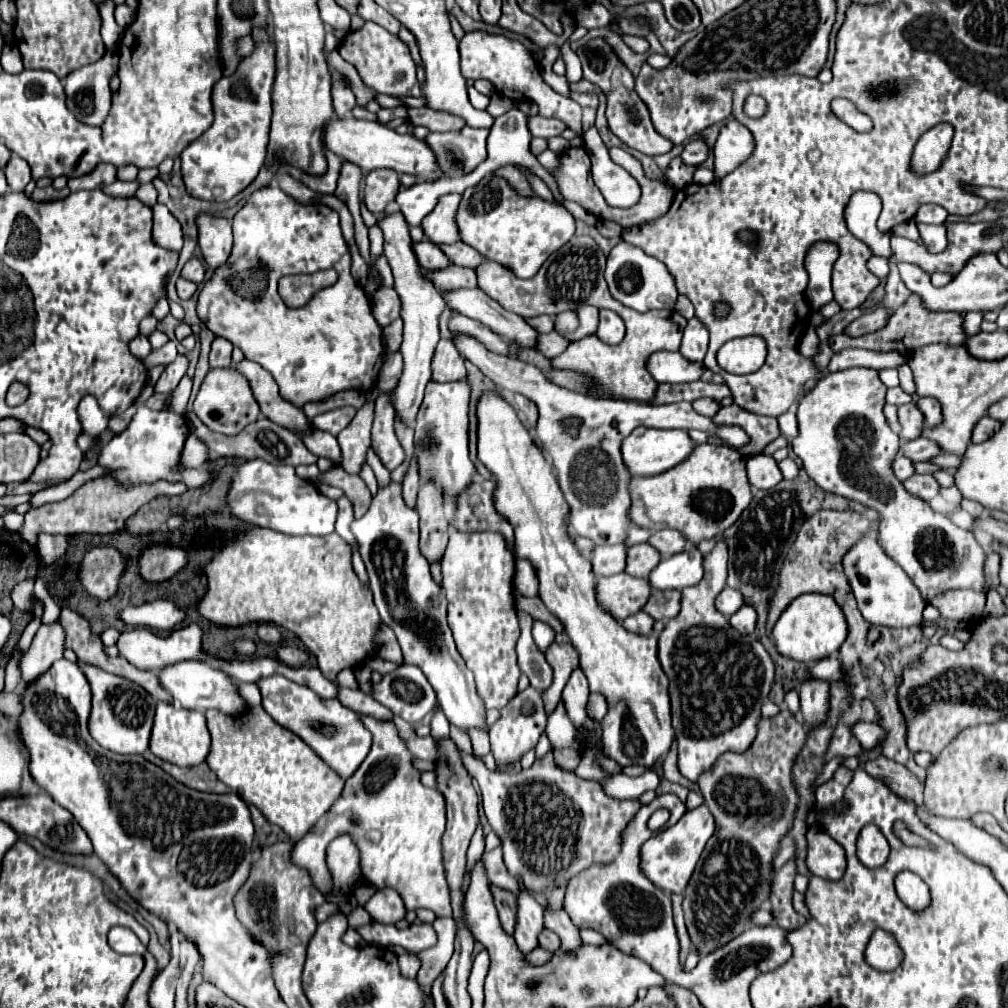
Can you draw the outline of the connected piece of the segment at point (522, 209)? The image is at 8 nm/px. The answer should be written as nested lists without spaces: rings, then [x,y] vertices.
[[[486,175],[476,187],[464,191],[456,213],[456,225],[466,245],[472,245],[484,259],[504,265],[522,279],[532,277],[576,231],[576,221],[566,207],[548,203],[536,195],[524,199],[504,179],[492,175]]]

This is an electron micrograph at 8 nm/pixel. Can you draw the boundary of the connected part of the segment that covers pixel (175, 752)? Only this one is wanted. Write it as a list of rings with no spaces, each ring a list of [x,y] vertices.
[[[158,703],[156,709],[156,719],[152,727],[152,737],[150,737],[150,751],[160,757],[162,761],[168,761],[178,767],[188,767],[188,765],[200,765],[200,761],[206,761],[210,749],[210,733],[206,729],[204,713],[200,711],[188,711],[188,709],[178,709],[170,703]]]

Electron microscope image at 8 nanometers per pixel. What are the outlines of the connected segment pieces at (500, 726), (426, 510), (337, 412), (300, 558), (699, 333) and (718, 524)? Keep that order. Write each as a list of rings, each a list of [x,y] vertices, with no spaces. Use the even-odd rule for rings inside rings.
[[[528,687],[526,691],[518,693],[502,711],[500,719],[490,727],[490,747],[492,755],[496,761],[496,771],[510,773],[512,765],[522,761],[522,757],[536,747],[540,735],[546,729],[546,713],[544,713],[544,703],[540,697],[540,691],[534,687]]]
[[[432,481],[420,487],[416,511],[420,515],[420,553],[424,553],[430,565],[440,563],[444,545],[448,545],[448,517],[442,491]]]
[[[340,407],[340,409],[332,409],[330,413],[316,415],[316,417],[312,419],[312,425],[314,425],[316,429],[320,429],[320,431],[338,435],[338,433],[352,421],[354,415],[356,415],[356,409],[354,409],[354,407]]]
[[[244,529],[240,537],[228,537],[228,541],[224,541],[220,547],[220,553],[206,563],[204,575],[208,579],[208,587],[204,597],[196,603],[196,611],[214,625],[230,627],[252,621],[272,623],[270,619],[280,619],[276,625],[292,631],[316,657],[318,669],[324,673],[324,677],[336,681],[340,669],[356,667],[374,653],[372,637],[380,625],[380,615],[372,601],[372,593],[362,587],[360,579],[352,571],[350,555],[350,545],[338,533],[328,537],[290,537],[272,529]]]
[[[692,317],[684,329],[680,353],[688,361],[702,361],[708,349],[708,329],[698,317]]]
[[[698,445],[684,465],[676,465],[676,469],[670,469],[668,473],[656,477],[632,477],[628,489],[632,497],[628,517],[632,517],[636,527],[660,531],[668,525],[668,529],[684,533],[694,545],[702,539],[722,535],[752,499],[746,479],[746,457],[716,445]]]

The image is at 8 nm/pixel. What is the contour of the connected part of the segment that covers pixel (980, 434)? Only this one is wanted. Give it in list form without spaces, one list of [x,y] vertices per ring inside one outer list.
[[[982,417],[978,423],[976,423],[976,427],[974,427],[974,431],[972,431],[972,443],[982,443],[982,441],[986,441],[988,437],[992,437],[992,433],[996,433],[998,429],[1000,429],[1000,421],[994,421],[994,419],[990,419],[990,417]]]

